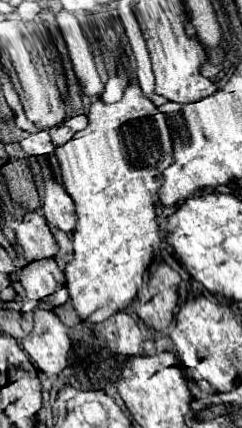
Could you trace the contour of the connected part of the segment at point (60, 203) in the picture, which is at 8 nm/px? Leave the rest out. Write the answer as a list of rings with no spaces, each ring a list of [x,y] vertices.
[[[40,158],[40,164],[42,164],[42,172],[44,172],[44,184],[46,184],[42,214],[50,228],[58,228],[58,230],[64,230],[66,234],[72,234],[74,226],[78,222],[76,206],[74,206],[70,194],[64,190],[64,186],[54,180],[46,158]]]

